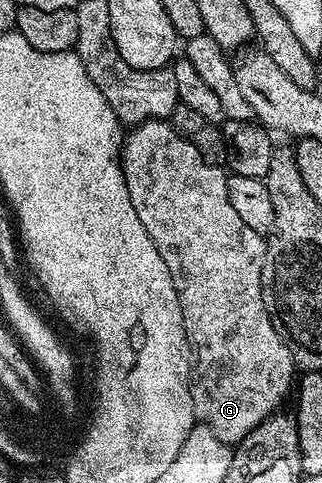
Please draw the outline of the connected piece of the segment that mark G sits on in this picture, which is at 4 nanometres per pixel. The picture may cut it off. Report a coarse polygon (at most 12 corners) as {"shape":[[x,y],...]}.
{"shape":[[169,120],[125,134],[176,287],[195,418],[237,446],[296,366],[262,298],[267,238]]}

